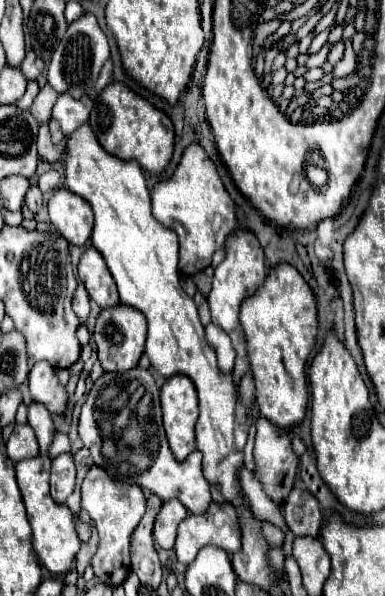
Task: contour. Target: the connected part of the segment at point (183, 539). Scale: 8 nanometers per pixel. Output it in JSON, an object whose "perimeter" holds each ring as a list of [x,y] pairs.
{"perimeter":[[[210,502],[208,510],[204,514],[188,514],[186,520],[182,522],[182,526],[178,528],[178,538],[176,538],[176,558],[180,564],[192,564],[196,554],[204,548],[204,546],[216,546],[226,550],[228,554],[236,554],[242,548],[242,528],[240,528],[240,518],[238,512],[232,504],[224,502],[224,504],[216,504]]]}

